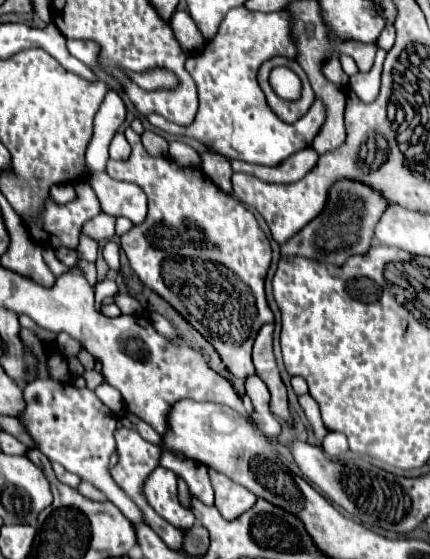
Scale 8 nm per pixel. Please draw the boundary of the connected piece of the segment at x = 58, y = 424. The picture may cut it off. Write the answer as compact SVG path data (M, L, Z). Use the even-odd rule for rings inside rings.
M38 379L34 383L28 383L24 389L26 399L26 417L20 421L26 425L32 439L38 443L38 449L54 463L58 461L62 467L66 467L70 473L78 475L80 479L92 483L96 489L100 489L110 503L114 503L126 519L130 519L134 525L144 523L144 515L130 501L130 497L114 483L108 459L112 451L116 449L114 443L114 431L116 431L116 417L114 413L96 397L96 393L88 387L74 387L68 381L58 379Z

